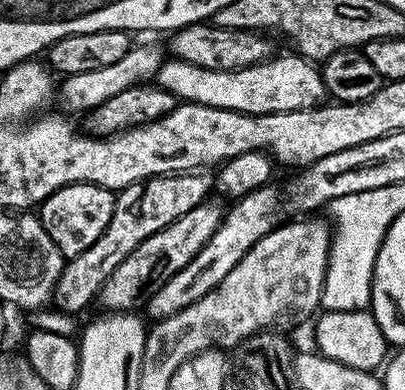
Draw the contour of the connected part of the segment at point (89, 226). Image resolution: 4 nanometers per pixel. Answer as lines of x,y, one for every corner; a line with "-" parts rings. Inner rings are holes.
66,184
38,205
37,215
57,250
63,257
70,258
89,250
89,246
101,238
105,226
109,226
109,218
115,213
115,197
112,189
96,184

